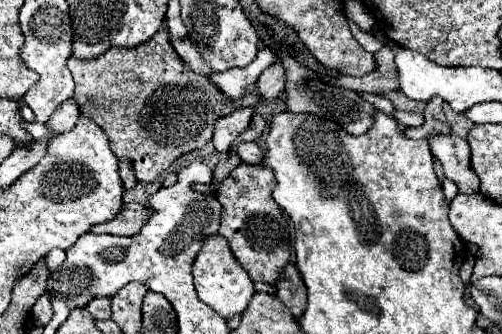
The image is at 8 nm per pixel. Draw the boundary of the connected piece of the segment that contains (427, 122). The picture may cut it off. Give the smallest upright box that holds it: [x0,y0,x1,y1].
[404,97,450,139]

